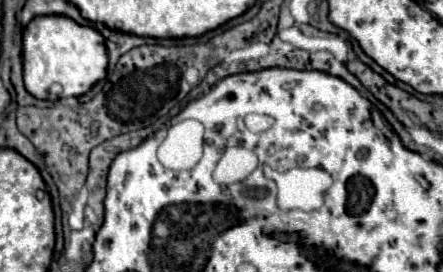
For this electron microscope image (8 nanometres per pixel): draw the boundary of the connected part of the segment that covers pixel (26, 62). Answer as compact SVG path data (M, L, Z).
M37 16L23 28L23 78L25 88L39 100L59 100L69 96L83 96L91 86L107 76L107 48L105 38L91 26L79 26L67 16Z

